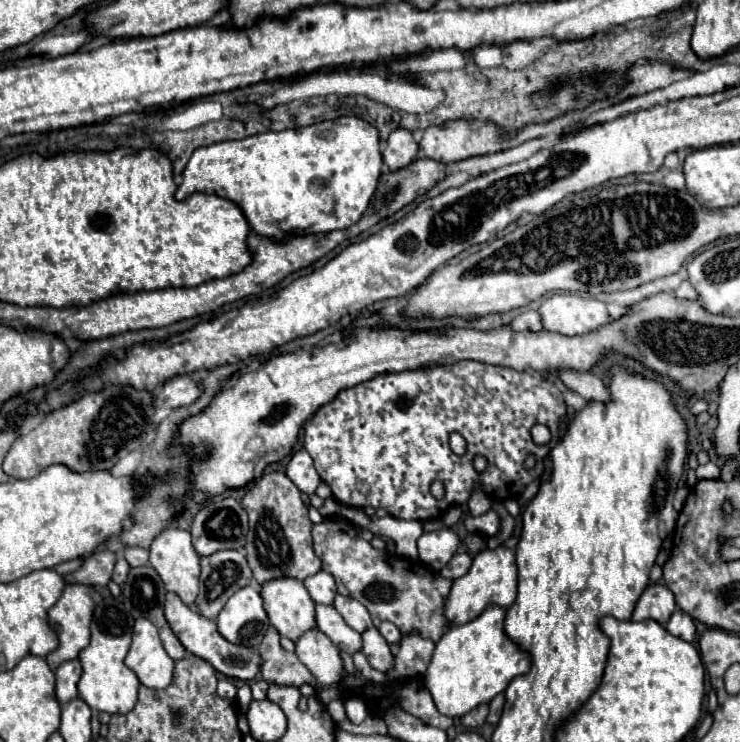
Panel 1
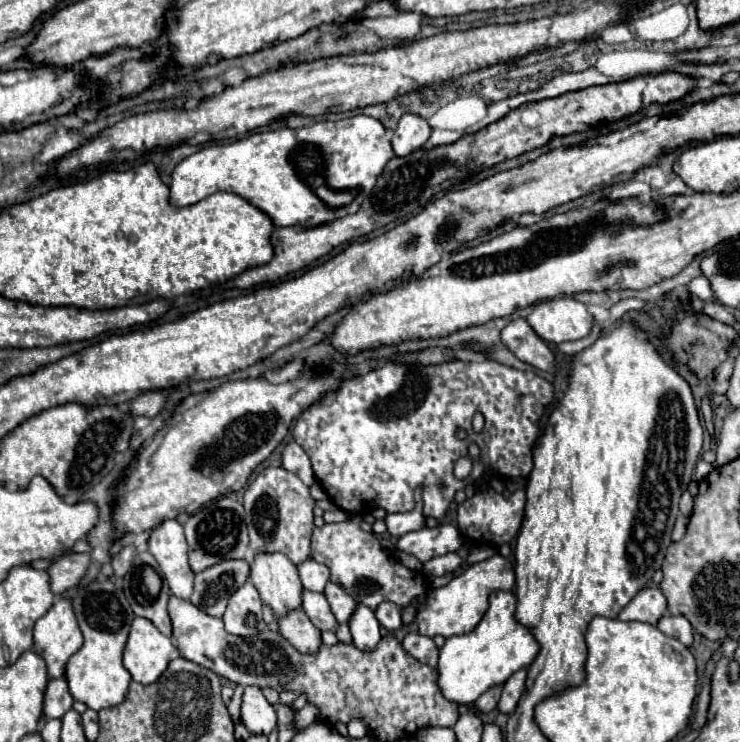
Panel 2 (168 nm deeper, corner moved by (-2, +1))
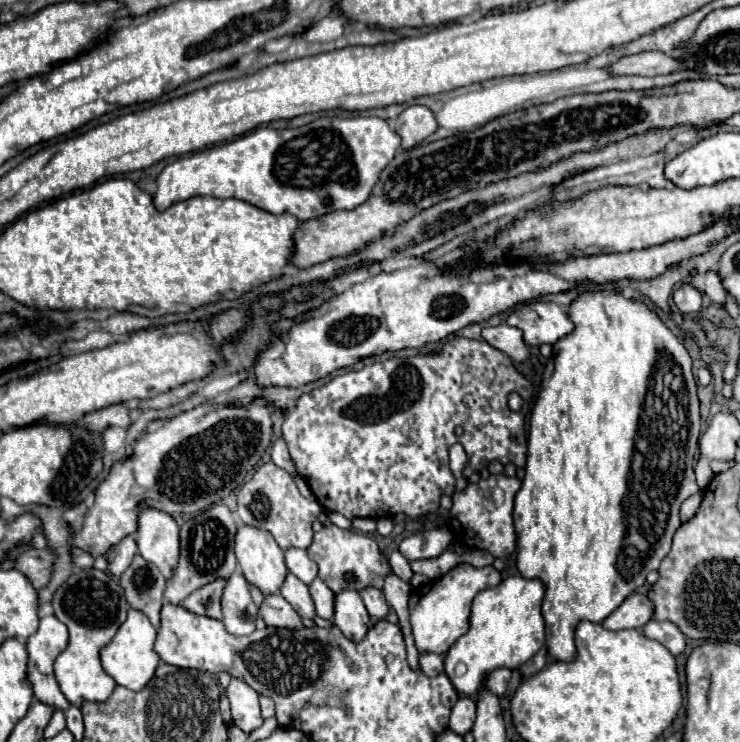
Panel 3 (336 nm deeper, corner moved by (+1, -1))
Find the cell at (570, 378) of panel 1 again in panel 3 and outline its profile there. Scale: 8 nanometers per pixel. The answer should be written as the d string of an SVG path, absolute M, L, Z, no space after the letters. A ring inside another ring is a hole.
M500 324L500 326L488 326L482 330L482 338L494 346L496 350L508 354L516 362L526 362L530 358L530 348L526 346L522 332L514 326Z

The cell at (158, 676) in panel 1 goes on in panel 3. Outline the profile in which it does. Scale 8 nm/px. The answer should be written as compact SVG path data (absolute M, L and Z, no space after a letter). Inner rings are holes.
M130 608L126 622L118 628L112 642L104 646L100 652L104 670L116 680L116 684L130 690L142 690L152 680L160 664L160 656L154 650L154 642L156 642L156 628L150 624L150 620L146 620L146 616L142 616L142 612L134 612Z

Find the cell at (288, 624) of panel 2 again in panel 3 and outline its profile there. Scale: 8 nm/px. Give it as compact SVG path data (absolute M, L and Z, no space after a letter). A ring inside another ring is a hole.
M280 594L266 596L264 604L260 608L260 614L262 614L264 622L274 628L288 628L288 630L302 630L304 628L298 612L294 612L294 608Z

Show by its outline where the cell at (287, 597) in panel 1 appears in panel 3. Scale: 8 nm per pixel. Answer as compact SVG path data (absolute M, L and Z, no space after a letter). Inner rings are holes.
M240 526L236 536L236 558L248 584L260 588L264 596L280 592L288 570L284 552L268 532Z

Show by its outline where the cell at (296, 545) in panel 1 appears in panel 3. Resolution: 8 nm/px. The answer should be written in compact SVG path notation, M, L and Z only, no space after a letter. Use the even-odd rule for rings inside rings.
M274 462L262 464L254 476L238 492L238 510L236 514L246 526L254 526L272 534L276 544L282 550L288 548L308 548L312 544L312 522L322 512L318 500L308 500L300 494L294 478L278 468Z

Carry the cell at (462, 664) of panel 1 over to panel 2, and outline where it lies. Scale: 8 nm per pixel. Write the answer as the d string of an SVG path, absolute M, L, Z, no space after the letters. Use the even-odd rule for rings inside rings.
M497 590L489 594L489 608L485 618L477 628L463 636L451 636L445 640L445 646L439 652L439 686L447 700L457 704L473 704L485 690L495 684L503 684L519 668L527 668L537 652L539 642L533 632L515 620L517 596L515 592Z

